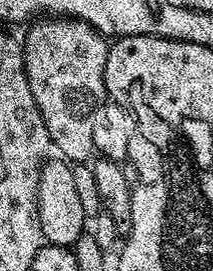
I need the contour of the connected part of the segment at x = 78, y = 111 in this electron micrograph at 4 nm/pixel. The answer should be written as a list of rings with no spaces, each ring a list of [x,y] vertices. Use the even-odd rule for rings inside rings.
[[[41,18],[32,25],[33,28],[23,36],[25,54],[25,73],[31,86],[31,94],[35,97],[35,106],[39,106],[39,114],[43,114],[43,122],[47,126],[47,134],[52,147],[57,148],[62,157],[69,162],[85,162],[88,156],[94,155],[94,117],[98,107],[106,99],[105,67],[110,41],[96,32],[86,20],[72,18]]]

